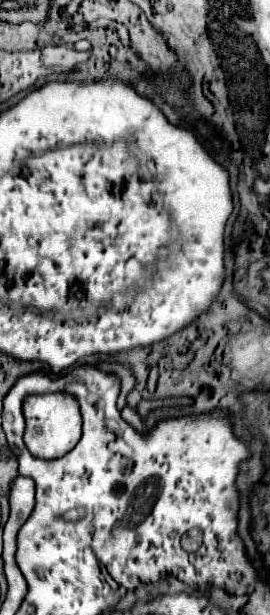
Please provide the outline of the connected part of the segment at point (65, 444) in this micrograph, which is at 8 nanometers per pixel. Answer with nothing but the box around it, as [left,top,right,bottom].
[23,392,81,458]

